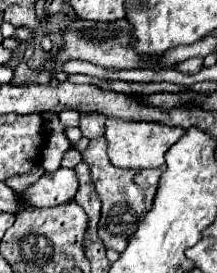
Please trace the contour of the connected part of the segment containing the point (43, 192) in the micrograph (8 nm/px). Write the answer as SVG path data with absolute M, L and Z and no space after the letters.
M57 169L53 173L43 173L43 177L17 193L17 199L27 207L55 207L67 203L77 193L77 177L73 169Z

